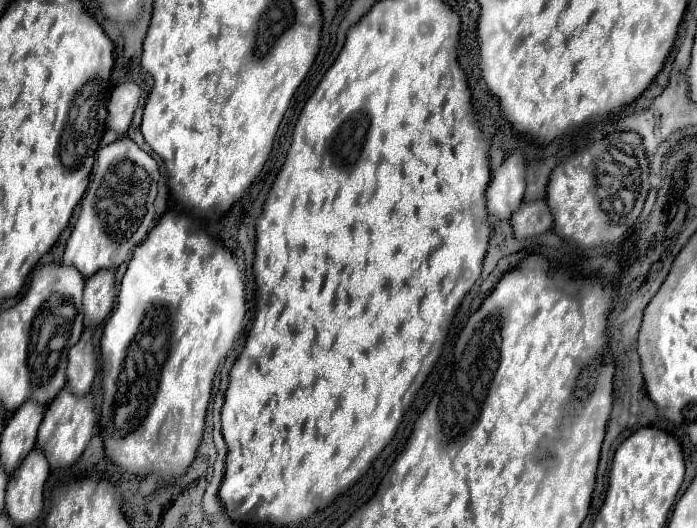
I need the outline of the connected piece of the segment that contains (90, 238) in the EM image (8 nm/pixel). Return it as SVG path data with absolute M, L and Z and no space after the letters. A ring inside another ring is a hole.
M130 138L104 146L96 156L80 216L66 242L62 262L78 268L78 272L88 278L102 268L118 268L122 262L130 260L132 250L142 244L154 224L158 178L156 160L142 152Z

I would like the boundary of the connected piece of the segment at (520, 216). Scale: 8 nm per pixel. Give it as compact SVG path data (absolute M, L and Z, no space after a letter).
M534 200L534 202L524 202L512 214L510 222L514 226L514 236L518 240L524 240L524 238L532 238L532 236L548 232L554 220L546 200Z

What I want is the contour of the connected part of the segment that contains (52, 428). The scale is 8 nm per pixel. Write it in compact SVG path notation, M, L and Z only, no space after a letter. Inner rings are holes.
M64 386L56 400L52 400L48 404L48 410L44 414L44 420L40 424L40 432L38 432L38 442L36 446L48 456L48 462L52 468L60 468L60 466L70 466L74 464L82 452L86 450L92 432L94 432L94 424L96 424L96 414L94 414L94 396L86 394L86 396L76 396L70 392L70 386Z

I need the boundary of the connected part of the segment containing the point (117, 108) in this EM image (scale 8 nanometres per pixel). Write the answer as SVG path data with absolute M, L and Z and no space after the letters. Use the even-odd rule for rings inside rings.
M122 82L112 90L110 96L110 104L108 104L108 128L118 132L118 134L126 134L132 116L136 112L138 100L140 100L142 88L136 82Z

